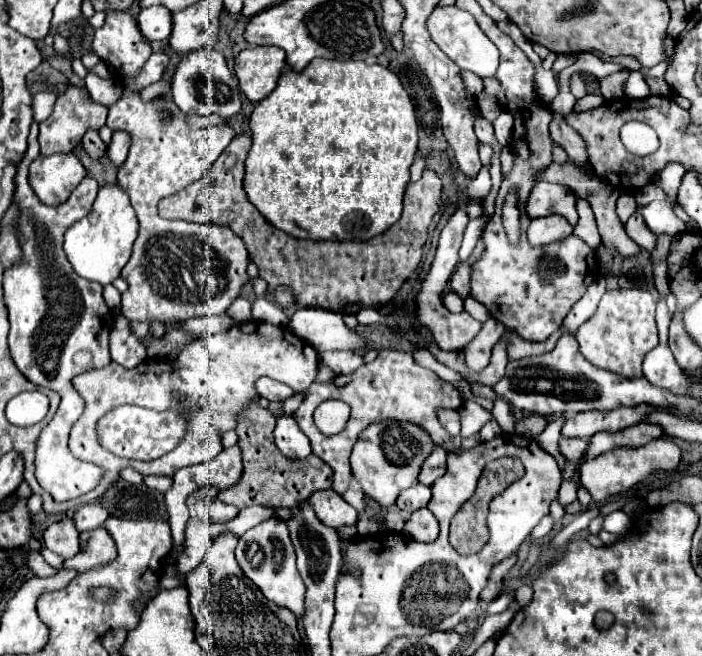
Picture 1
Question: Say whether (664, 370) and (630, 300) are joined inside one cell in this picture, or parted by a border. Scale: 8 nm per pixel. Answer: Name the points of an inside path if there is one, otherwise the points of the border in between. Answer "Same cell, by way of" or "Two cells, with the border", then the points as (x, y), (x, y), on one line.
Two cells, with the border (644, 376), (643, 360), (651, 350), (658, 346), (656, 305), (660, 299)

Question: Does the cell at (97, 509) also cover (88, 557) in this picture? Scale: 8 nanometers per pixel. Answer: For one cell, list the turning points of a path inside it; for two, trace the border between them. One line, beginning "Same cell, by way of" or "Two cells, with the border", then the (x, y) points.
Two cells, with the border (80, 533), (89, 530), (95, 530), (95, 528), (104, 527)

